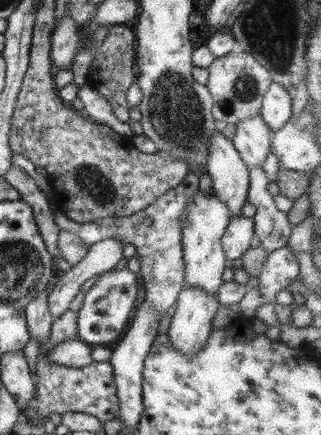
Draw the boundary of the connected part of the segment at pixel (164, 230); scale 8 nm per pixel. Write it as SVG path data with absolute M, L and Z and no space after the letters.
M188 171L181 183L178 183L176 187L171 188L165 194L162 194L160 198L157 198L155 202L149 204L141 212L133 214L132 217L124 217L121 219L106 217L89 222L89 224L79 225L67 216L64 216L61 212L57 212L54 220L60 230L75 234L89 246L109 239L119 239L123 243L123 248L129 245L134 246L135 252L137 253L137 260L139 260L139 274L141 275L143 284L145 284L145 300L153 305L153 308L160 314L161 320L161 317L167 314L166 310L178 301L179 293L184 289L185 262L183 258L183 237L181 237L181 224L183 223L181 223L180 218L183 216L185 208L187 208L187 203L191 202L199 191L199 175L195 174L195 172Z

